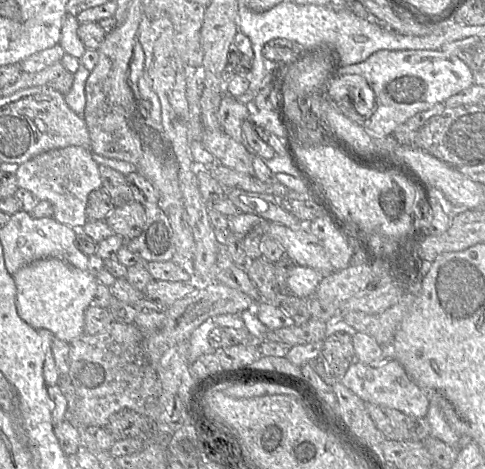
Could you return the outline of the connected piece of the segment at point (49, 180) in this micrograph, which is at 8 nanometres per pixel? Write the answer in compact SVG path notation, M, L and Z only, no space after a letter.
M68 146L38 154L19 164L15 173L18 186L32 192L40 201L53 204L53 217L74 229L81 229L88 221L86 204L89 194L102 187L99 164L93 159L90 148Z

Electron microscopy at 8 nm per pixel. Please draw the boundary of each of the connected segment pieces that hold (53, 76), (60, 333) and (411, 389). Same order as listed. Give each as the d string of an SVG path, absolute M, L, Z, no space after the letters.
M56 62L38 72L22 72L14 83L1 89L1 96L9 96L19 90L35 86L47 86L66 95L71 90L73 81L74 74L61 62Z
M47 258L25 265L13 278L17 313L26 324L36 330L46 329L66 343L84 333L85 312L92 304L98 286L95 276L61 260Z
M395 358L375 367L354 360L340 382L365 403L389 407L416 418L427 415L430 401Z

